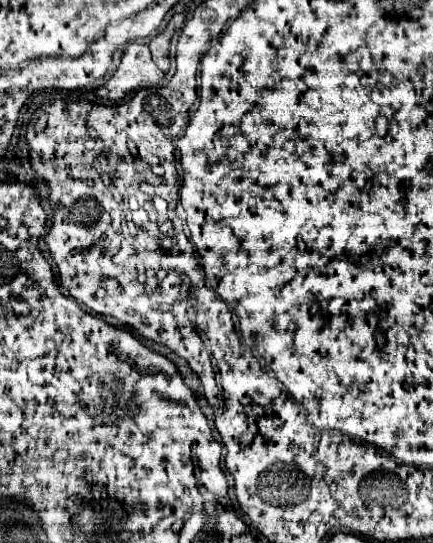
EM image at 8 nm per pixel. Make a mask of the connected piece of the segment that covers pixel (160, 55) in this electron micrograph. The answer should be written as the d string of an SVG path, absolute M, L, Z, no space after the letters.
M166 29L164 33L156 35L152 41L150 41L150 51L152 51L152 61L166 73L170 69L170 59L168 59L168 45L170 45L170 39L172 39L174 31L172 29Z

